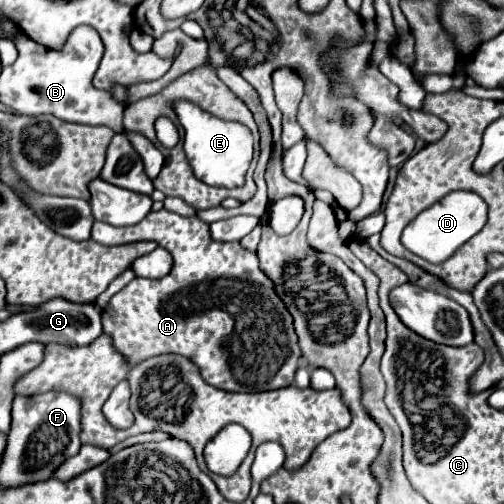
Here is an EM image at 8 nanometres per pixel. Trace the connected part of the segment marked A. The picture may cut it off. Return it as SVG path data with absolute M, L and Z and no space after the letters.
M151 211L143 221L129 227L113 227L107 223L93 223L91 239L107 246L138 241L155 241L159 247L171 251L173 267L161 279L135 279L125 289L115 293L101 311L103 331L111 335L113 345L129 359L143 361L157 353L179 353L189 357L201 371L201 377L223 391L269 391L293 383L299 367L299 345L293 329L293 319L281 299L273 293L273 283L259 271L255 253L249 253L241 243L213 241L209 225L197 217L181 217L171 211Z

